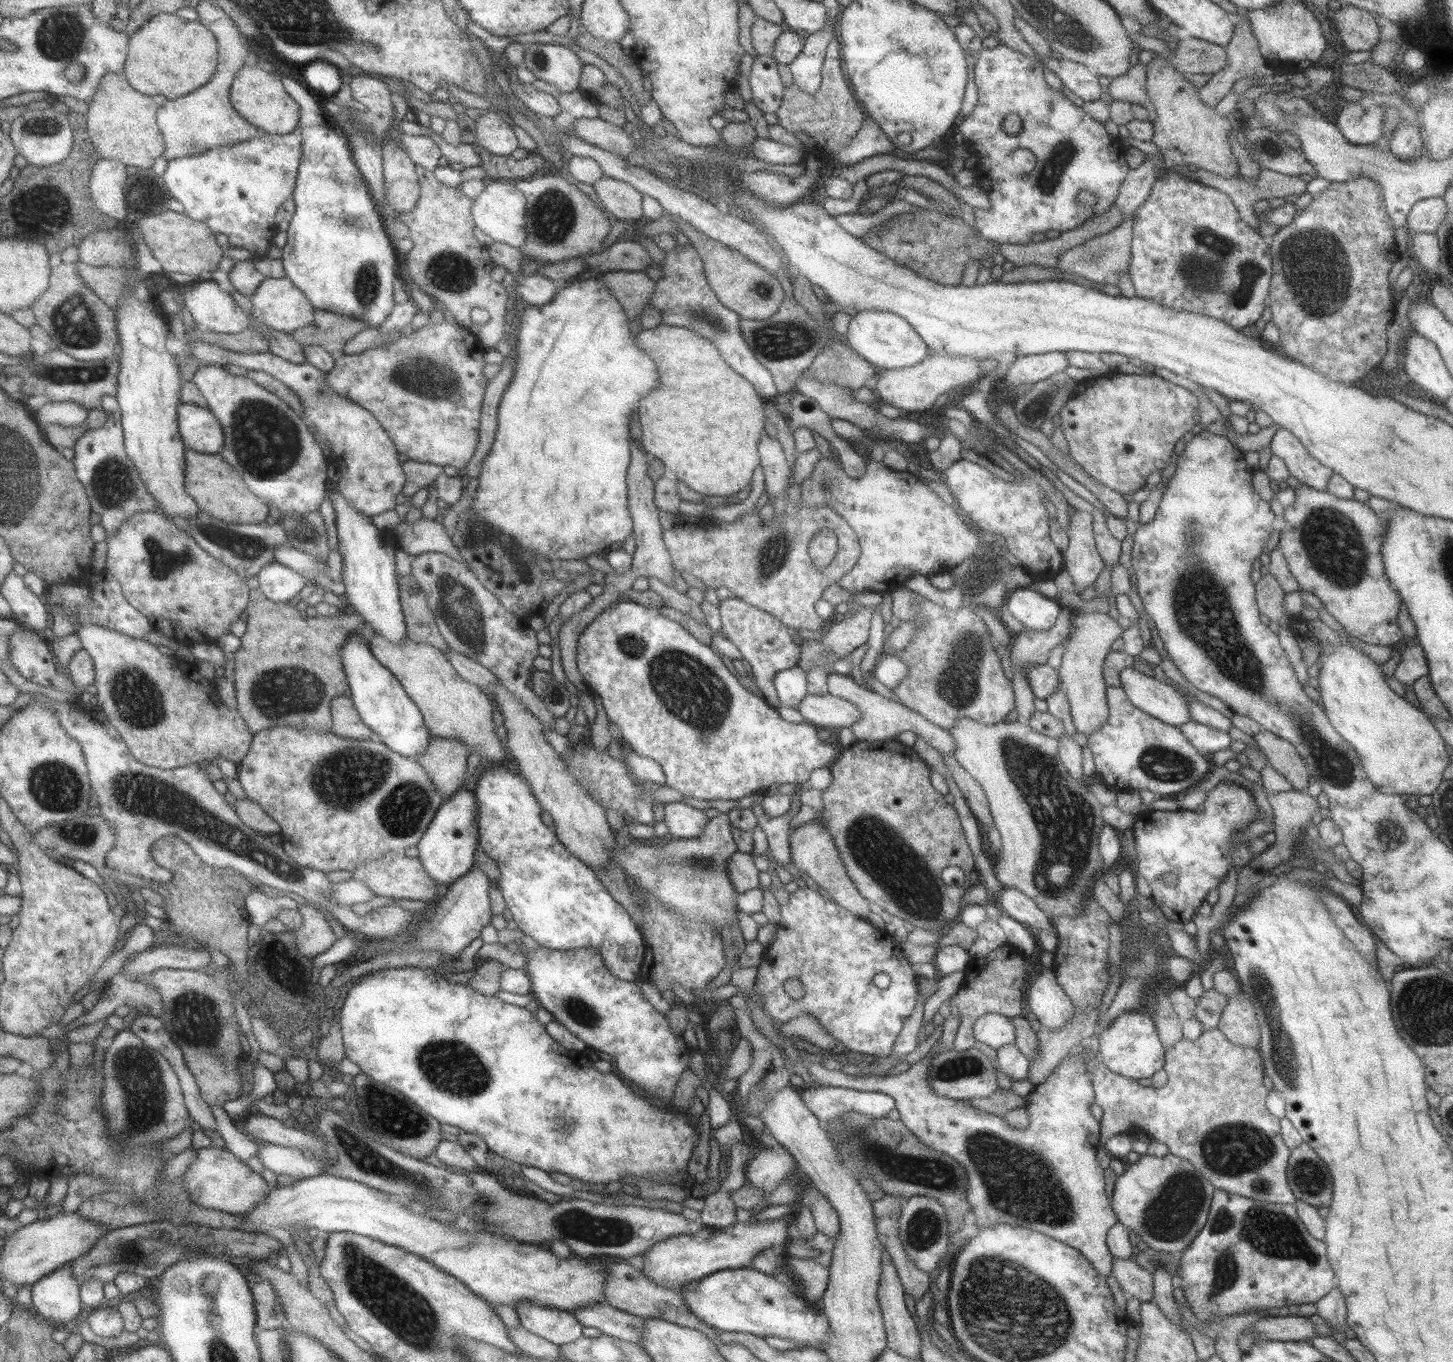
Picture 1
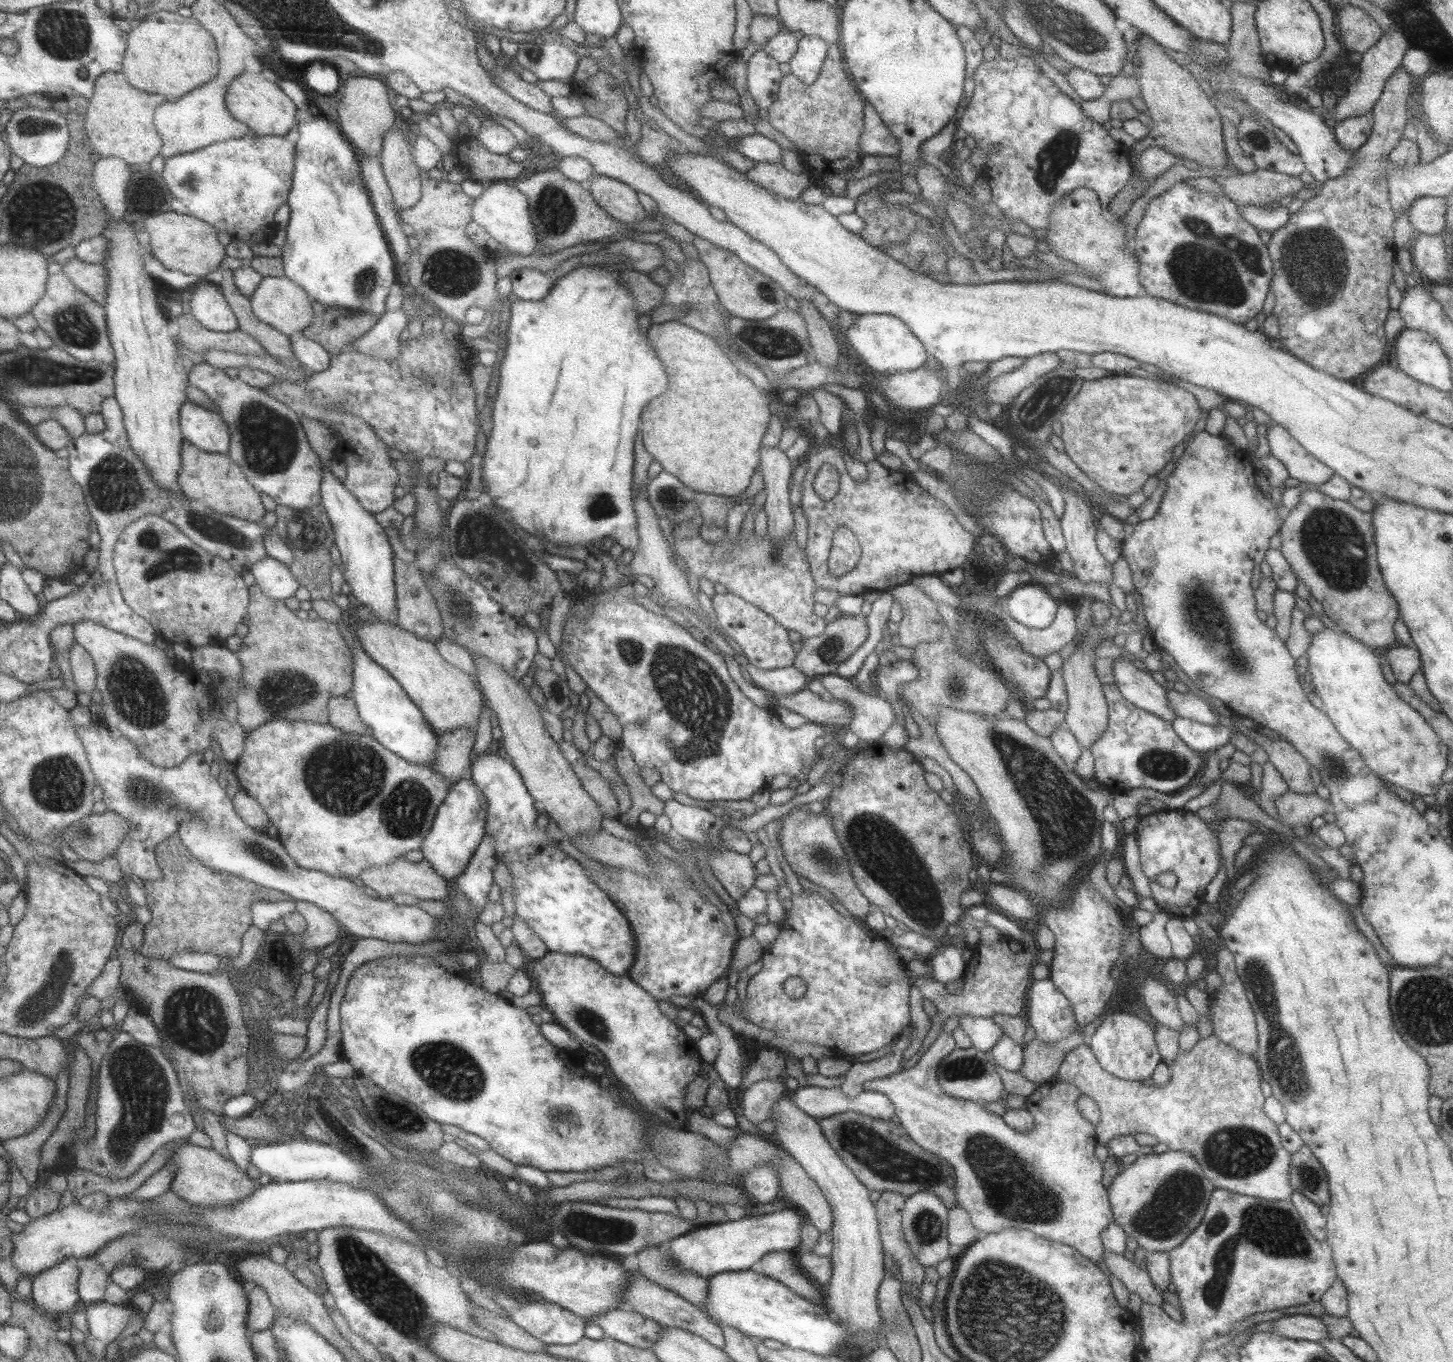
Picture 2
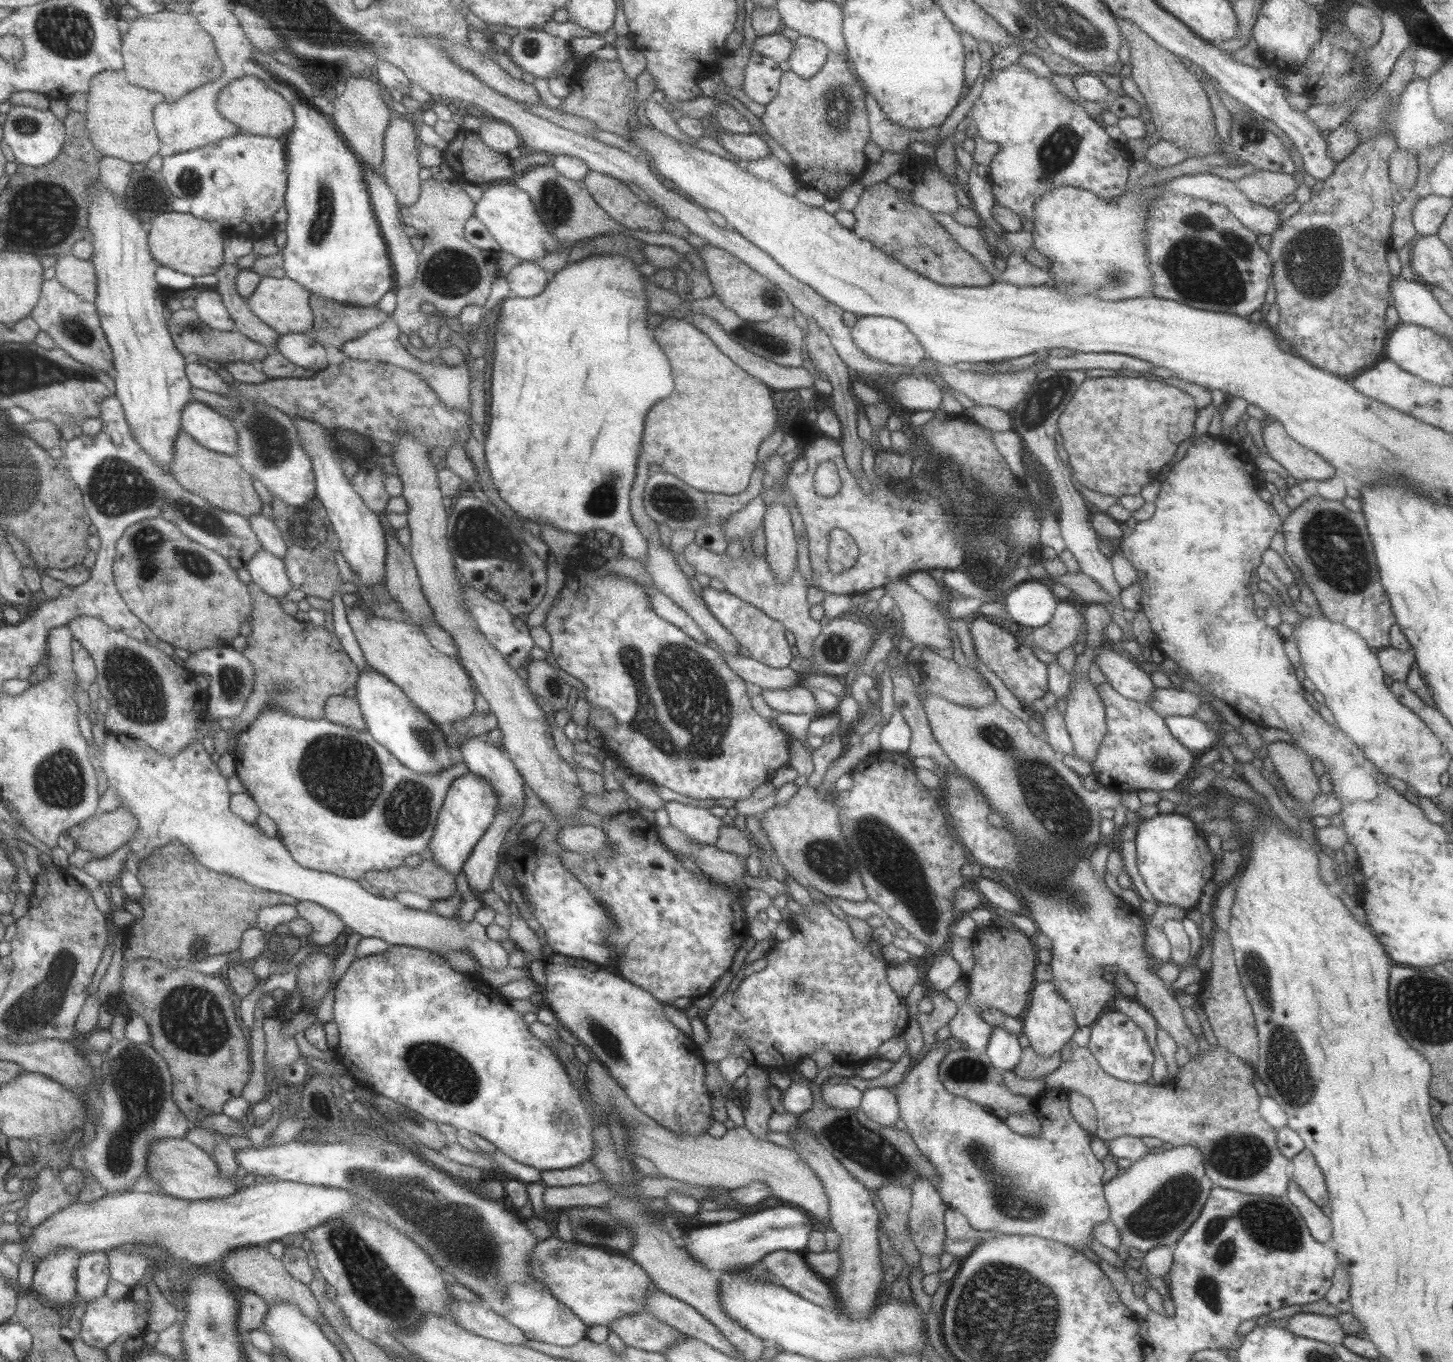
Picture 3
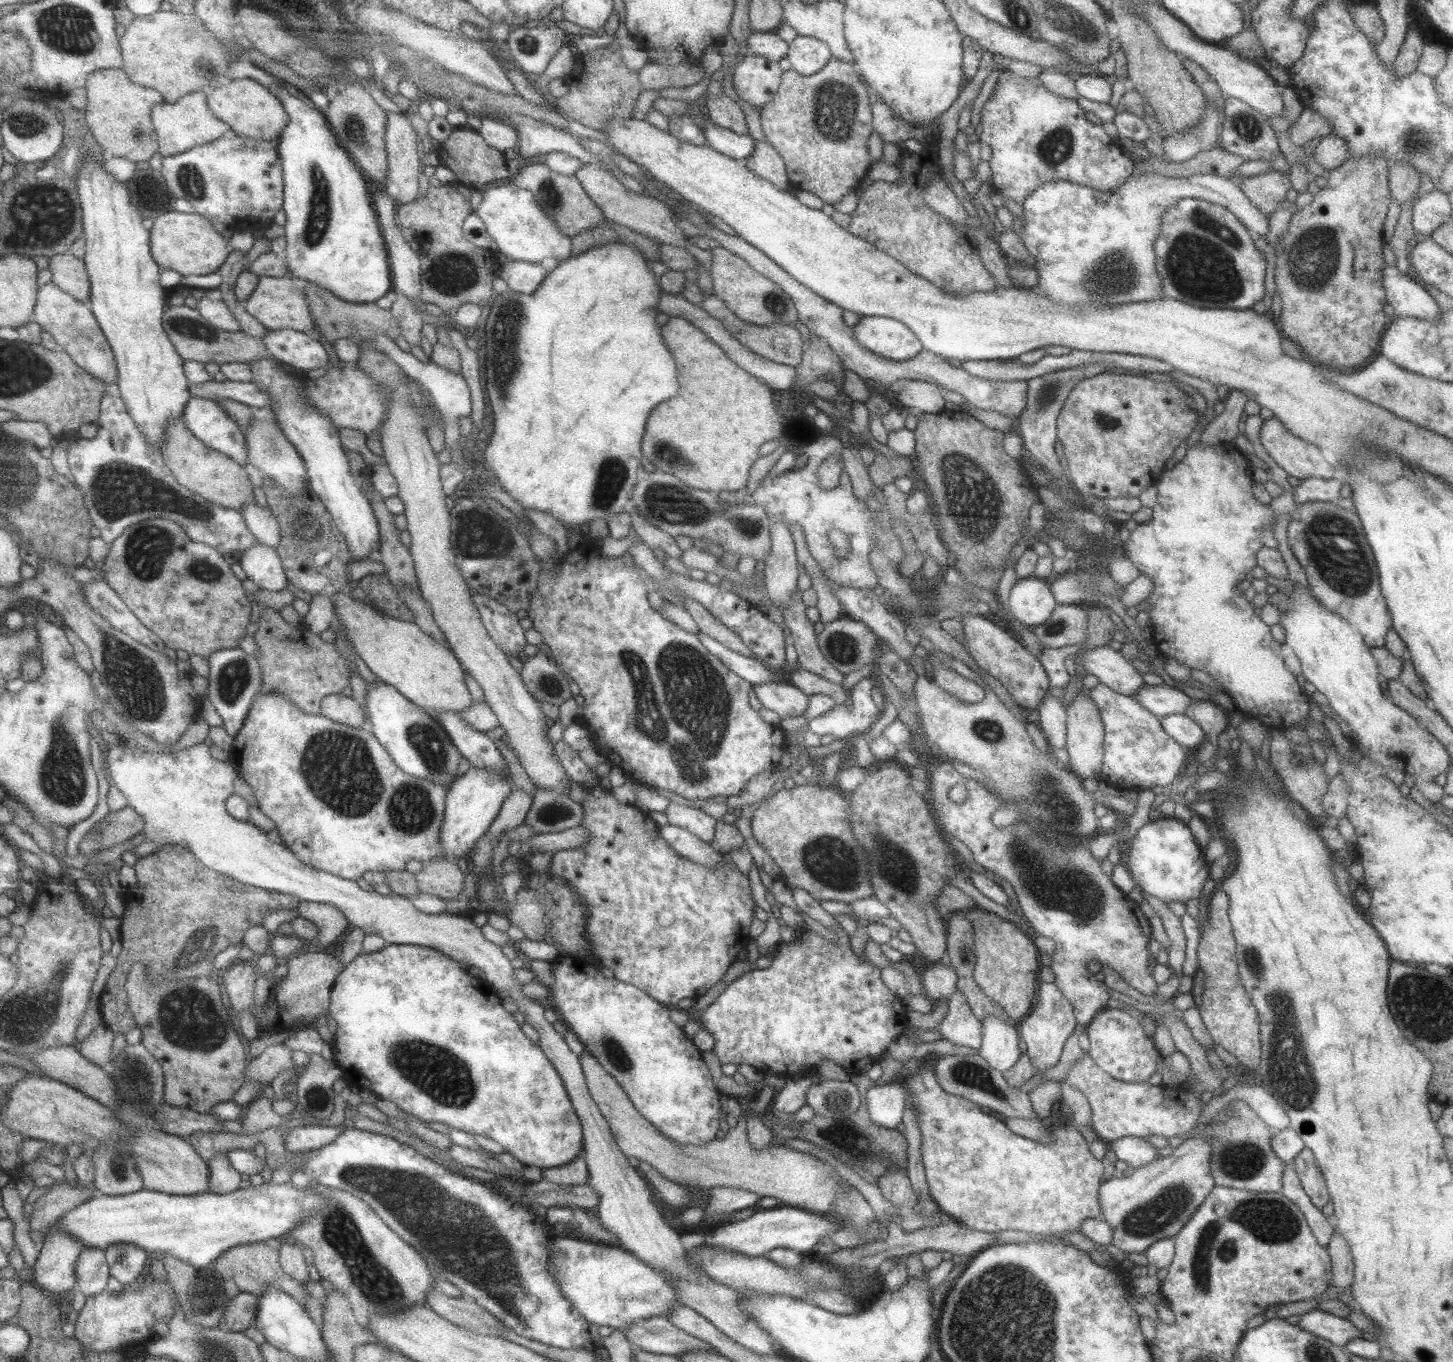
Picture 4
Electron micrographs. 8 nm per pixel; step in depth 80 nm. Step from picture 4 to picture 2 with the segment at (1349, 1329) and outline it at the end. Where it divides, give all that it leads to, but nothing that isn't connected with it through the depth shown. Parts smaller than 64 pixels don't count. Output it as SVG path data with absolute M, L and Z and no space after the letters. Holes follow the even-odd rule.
M1287 1315L1273 1320L1271 1332L1294 1340L1309 1340L1319 1343L1327 1339L1327 1326L1319 1317L1311 1315Z

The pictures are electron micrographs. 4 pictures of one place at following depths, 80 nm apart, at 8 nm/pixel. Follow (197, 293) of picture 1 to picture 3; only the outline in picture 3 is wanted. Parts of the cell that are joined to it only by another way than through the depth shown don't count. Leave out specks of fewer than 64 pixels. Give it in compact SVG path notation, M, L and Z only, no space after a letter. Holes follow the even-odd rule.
M207 288L200 291L195 299L194 309L211 328L220 331L236 330L234 320L229 316L216 288Z

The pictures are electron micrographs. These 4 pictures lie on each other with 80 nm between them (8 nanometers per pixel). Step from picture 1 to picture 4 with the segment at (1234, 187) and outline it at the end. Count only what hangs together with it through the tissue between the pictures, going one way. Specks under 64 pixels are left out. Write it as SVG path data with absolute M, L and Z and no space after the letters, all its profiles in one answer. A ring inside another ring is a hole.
M1277 171L1244 178L1238 187L1265 218L1276 211L1277 204L1285 200L1287 190L1291 189L1287 176Z

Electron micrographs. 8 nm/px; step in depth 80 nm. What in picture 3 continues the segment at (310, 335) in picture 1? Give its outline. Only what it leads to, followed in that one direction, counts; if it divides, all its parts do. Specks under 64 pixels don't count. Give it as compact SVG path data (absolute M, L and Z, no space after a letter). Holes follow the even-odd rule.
M311 292L308 303L312 310L312 330L315 332L314 339L324 347L334 346L339 349L340 344L343 344L346 340L359 338L365 332L390 319L389 313L381 311L375 305L366 307L335 302Z

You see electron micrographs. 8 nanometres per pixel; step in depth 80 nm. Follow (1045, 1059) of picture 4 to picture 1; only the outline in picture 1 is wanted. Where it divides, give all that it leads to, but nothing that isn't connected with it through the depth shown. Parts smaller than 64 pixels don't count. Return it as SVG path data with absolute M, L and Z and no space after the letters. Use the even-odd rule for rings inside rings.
M1052 967L1044 968L1028 986L1025 1009L1033 1012L1040 1026L1055 1030L1071 1022L1074 1006L1055 981Z

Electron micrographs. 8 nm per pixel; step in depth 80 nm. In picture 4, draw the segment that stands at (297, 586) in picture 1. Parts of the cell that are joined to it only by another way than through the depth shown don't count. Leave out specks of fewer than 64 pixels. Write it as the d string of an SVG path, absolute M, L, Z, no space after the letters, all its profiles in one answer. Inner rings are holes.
M257 542L242 552L238 563L246 578L252 580L259 589L273 592L285 589L288 580L282 561L273 552L273 547Z

